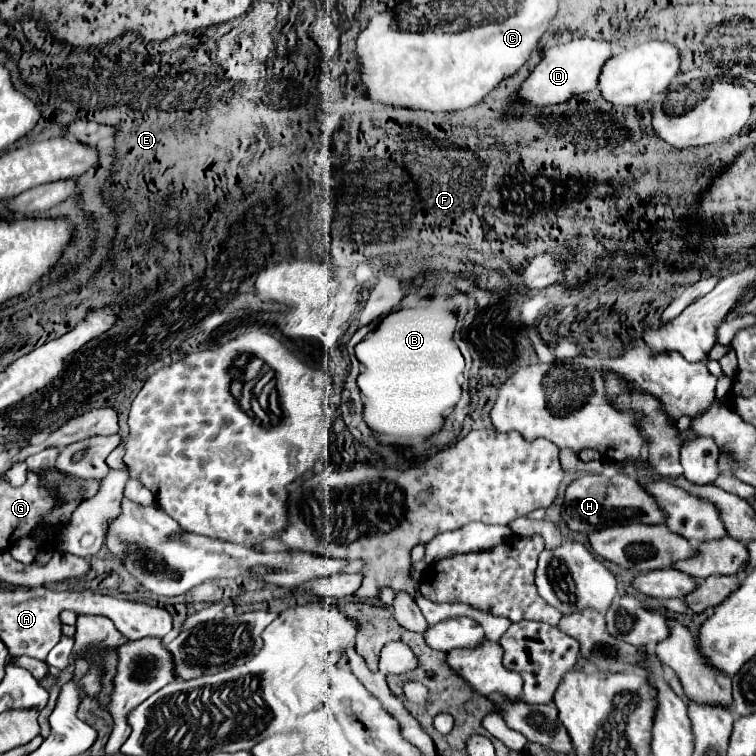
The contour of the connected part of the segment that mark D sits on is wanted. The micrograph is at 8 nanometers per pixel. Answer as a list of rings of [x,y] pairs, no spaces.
[[[576,38],[566,44],[558,44],[550,48],[542,62],[534,68],[534,72],[528,76],[528,80],[520,88],[520,98],[526,102],[532,102],[536,106],[548,106],[548,104],[560,104],[576,94],[590,92],[600,82],[600,72],[604,64],[614,56],[612,44],[606,40],[594,40],[594,38]]]

